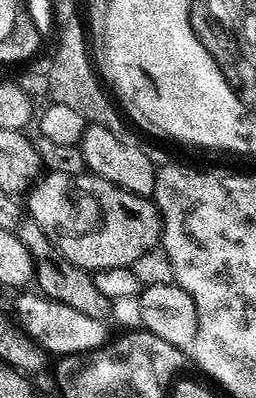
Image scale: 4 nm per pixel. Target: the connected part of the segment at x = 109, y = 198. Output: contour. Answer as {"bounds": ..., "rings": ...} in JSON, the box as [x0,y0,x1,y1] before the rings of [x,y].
{"bounds":[27,172,162,272],"rings":[[[48,172],[37,177],[34,185],[27,191],[27,213],[38,224],[38,228],[47,236],[48,241],[56,251],[70,264],[89,272],[105,270],[106,268],[131,267],[142,252],[157,249],[162,238],[160,228],[160,213],[152,198],[134,196],[96,174],[63,174]]]}

